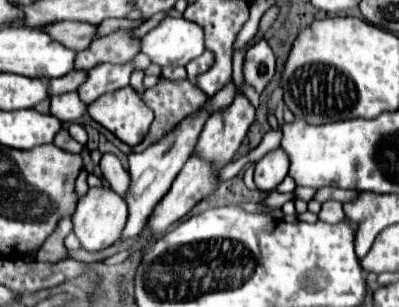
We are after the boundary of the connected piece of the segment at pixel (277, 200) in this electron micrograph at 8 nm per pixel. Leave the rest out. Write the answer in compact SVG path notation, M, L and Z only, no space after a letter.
M269 193L269 197L263 201L267 207L281 207L283 203L287 201L293 201L295 199L295 193Z

